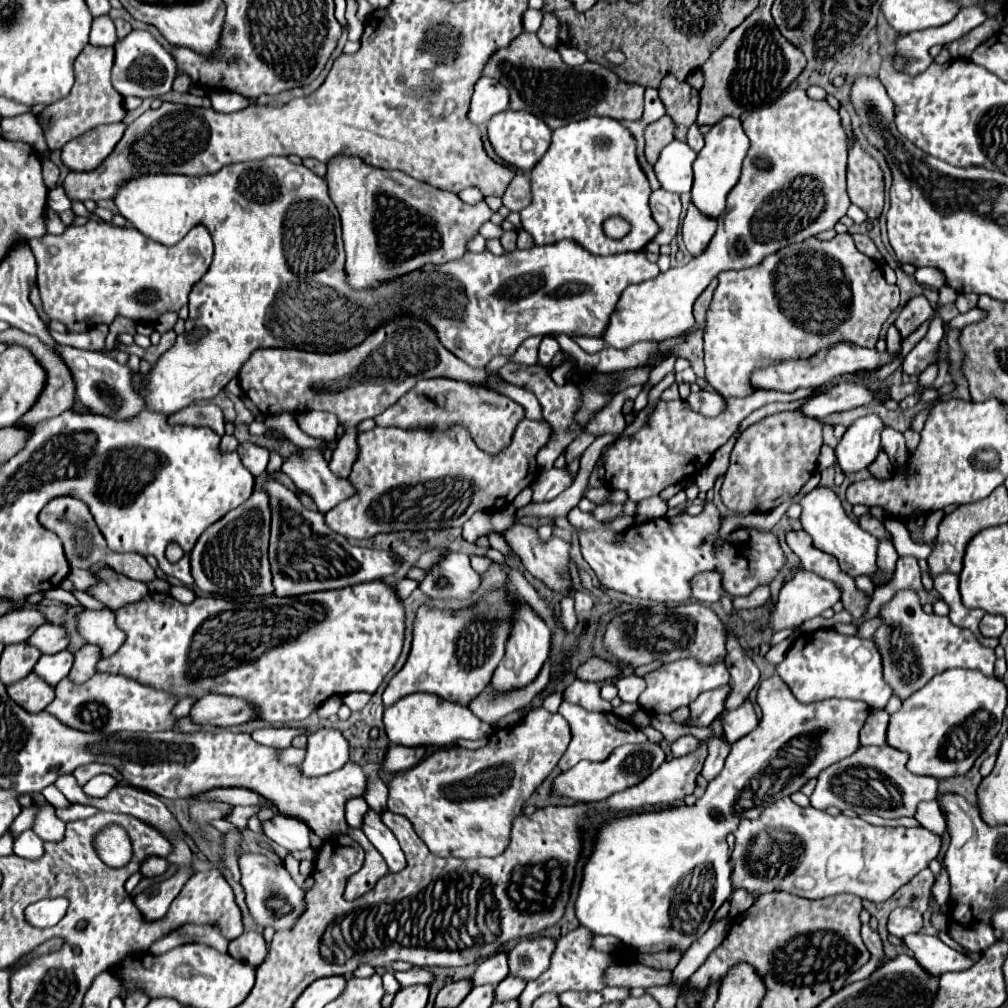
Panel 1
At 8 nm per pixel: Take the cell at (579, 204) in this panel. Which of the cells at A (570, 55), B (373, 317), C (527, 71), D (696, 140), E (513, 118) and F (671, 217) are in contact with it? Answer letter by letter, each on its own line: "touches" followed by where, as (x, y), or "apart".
A: apart
B: touches (586, 248)
C: touches (587, 117)
D: apart
E: touches (544, 153)
F: touches (652, 216)

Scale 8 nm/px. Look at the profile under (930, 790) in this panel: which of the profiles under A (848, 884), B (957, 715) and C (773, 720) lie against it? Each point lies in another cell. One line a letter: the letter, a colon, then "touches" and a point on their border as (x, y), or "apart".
A: touches (816, 808)
B: touches (907, 763)
C: touches (838, 761)

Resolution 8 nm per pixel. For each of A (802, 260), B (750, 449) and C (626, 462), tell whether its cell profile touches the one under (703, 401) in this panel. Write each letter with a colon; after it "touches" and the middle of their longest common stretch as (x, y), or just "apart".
A: touches (718, 393)
B: apart
C: touches (703, 413)

